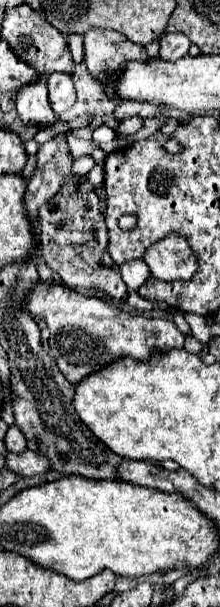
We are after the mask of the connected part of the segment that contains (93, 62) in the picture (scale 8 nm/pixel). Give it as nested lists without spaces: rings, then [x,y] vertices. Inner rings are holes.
[[[102,28],[84,34],[84,52],[88,72],[102,88],[110,88],[112,82],[118,82],[118,74],[122,74],[126,62],[150,60],[144,46],[130,42],[124,34]]]

